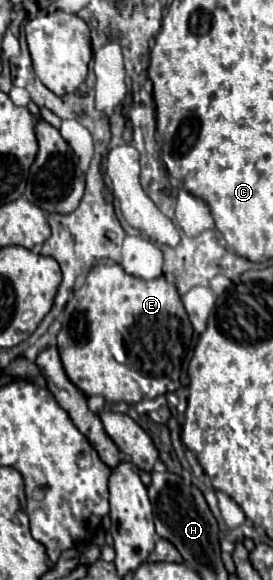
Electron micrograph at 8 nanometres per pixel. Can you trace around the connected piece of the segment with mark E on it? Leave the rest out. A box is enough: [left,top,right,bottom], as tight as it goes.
[58,263,194,405]

